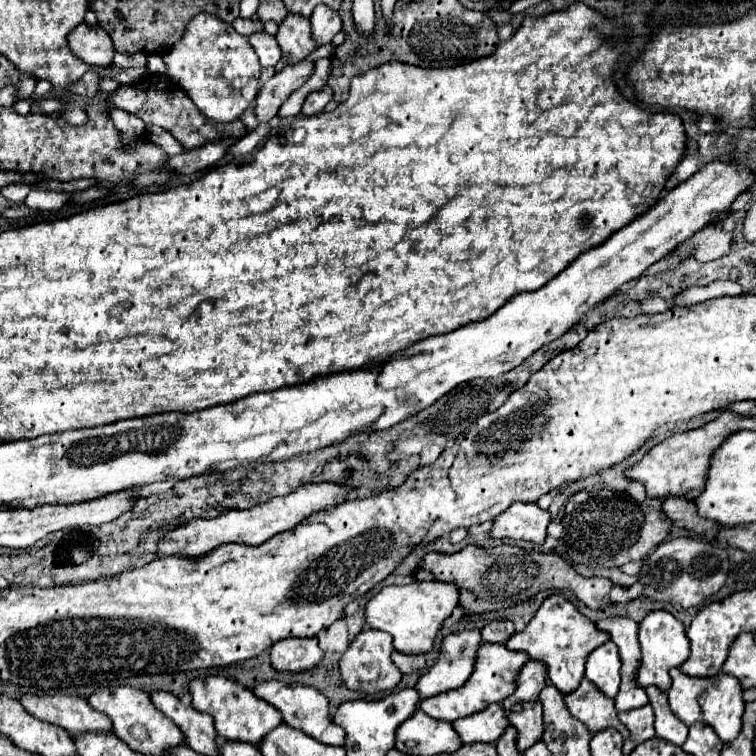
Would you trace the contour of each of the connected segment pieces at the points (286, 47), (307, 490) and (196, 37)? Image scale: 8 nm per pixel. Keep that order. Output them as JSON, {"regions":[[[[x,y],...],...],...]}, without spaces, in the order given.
{"regions":[[[[288,14],[286,20],[280,24],[276,40],[284,54],[288,54],[288,60],[282,60],[278,68],[286,64],[298,64],[302,62],[318,44],[312,38],[312,26],[310,18],[304,18],[300,14]]],[[[308,484],[308,486],[300,486],[298,490],[294,490],[288,496],[272,498],[266,504],[258,504],[250,510],[230,510],[230,512],[220,514],[218,518],[210,518],[210,520],[194,518],[194,520],[182,524],[178,528],[166,530],[164,536],[158,542],[156,556],[184,556],[184,558],[198,560],[198,558],[206,556],[208,552],[212,552],[214,548],[218,548],[222,544],[230,544],[230,542],[246,544],[246,546],[260,546],[266,540],[270,540],[272,536],[294,528],[296,524],[300,524],[310,514],[332,508],[332,506],[344,502],[348,492],[352,492],[352,488],[348,488],[348,486]]],[[[198,14],[186,24],[184,36],[162,56],[166,74],[196,104],[196,108],[214,122],[232,122],[252,106],[258,94],[260,62],[246,36],[214,14]]]]}

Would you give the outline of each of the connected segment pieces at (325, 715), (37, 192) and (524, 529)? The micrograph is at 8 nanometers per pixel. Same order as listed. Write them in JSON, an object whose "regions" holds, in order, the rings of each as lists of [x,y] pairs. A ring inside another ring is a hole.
{"regions":[[[[270,680],[270,682],[262,682],[254,688],[254,694],[258,698],[262,698],[264,702],[272,704],[274,708],[278,708],[282,712],[284,724],[302,730],[304,734],[312,736],[314,740],[322,742],[322,744],[330,744],[330,746],[344,746],[346,740],[346,732],[336,726],[332,722],[332,716],[328,712],[328,698],[314,686],[304,686],[304,684],[284,684],[278,680]]],[[[32,188],[24,204],[28,208],[38,208],[38,210],[58,210],[70,200],[72,200],[70,192],[52,192],[52,190],[42,190],[42,188]]],[[[514,502],[510,510],[494,518],[490,538],[512,538],[544,544],[550,512],[528,502]]]]}

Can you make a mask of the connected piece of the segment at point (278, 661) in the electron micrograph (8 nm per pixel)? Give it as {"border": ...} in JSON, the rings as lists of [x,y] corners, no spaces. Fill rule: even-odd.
{"border":[[[284,638],[272,646],[272,668],[278,672],[310,670],[322,660],[324,652],[318,648],[318,638]]]}

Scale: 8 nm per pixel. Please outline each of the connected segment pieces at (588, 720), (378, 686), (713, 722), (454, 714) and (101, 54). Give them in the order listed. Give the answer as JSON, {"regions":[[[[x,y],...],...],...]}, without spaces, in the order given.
{"regions":[[[[586,678],[580,682],[578,690],[564,696],[564,702],[568,712],[592,734],[606,728],[616,728],[624,738],[628,738],[628,730],[622,726],[614,710],[614,700],[608,700],[604,694],[600,694]]],[[[364,628],[348,646],[348,650],[340,656],[340,676],[344,680],[344,684],[350,690],[358,690],[358,692],[366,692],[366,694],[374,694],[374,692],[384,692],[384,690],[392,690],[402,674],[400,670],[394,666],[394,662],[390,660],[392,654],[392,636],[388,636],[386,632],[374,630],[374,628]]],[[[680,668],[670,670],[672,688],[668,690],[670,708],[672,712],[690,726],[692,722],[706,722],[716,730],[722,742],[730,742],[740,734],[742,728],[742,714],[744,714],[744,700],[742,700],[742,686],[736,678],[720,672],[710,678],[692,678],[684,674]]],[[[482,644],[480,654],[476,658],[476,670],[472,672],[472,678],[468,678],[468,682],[460,690],[450,690],[448,694],[424,698],[420,702],[420,710],[436,720],[454,722],[458,718],[484,710],[490,704],[498,704],[516,690],[516,678],[528,660],[530,658],[524,652],[512,652],[506,646],[496,646],[496,644]]],[[[80,24],[68,34],[68,46],[72,44],[72,54],[94,66],[110,66],[114,56],[114,46],[108,34],[98,26]]]]}

